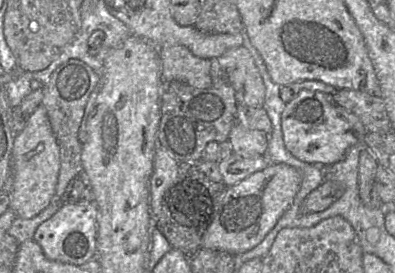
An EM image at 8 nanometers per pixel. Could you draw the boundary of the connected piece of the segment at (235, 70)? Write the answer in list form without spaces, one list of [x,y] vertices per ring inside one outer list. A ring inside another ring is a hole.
[[[241,45],[226,50],[217,59],[235,91],[237,103],[263,107],[265,85],[250,52]]]

